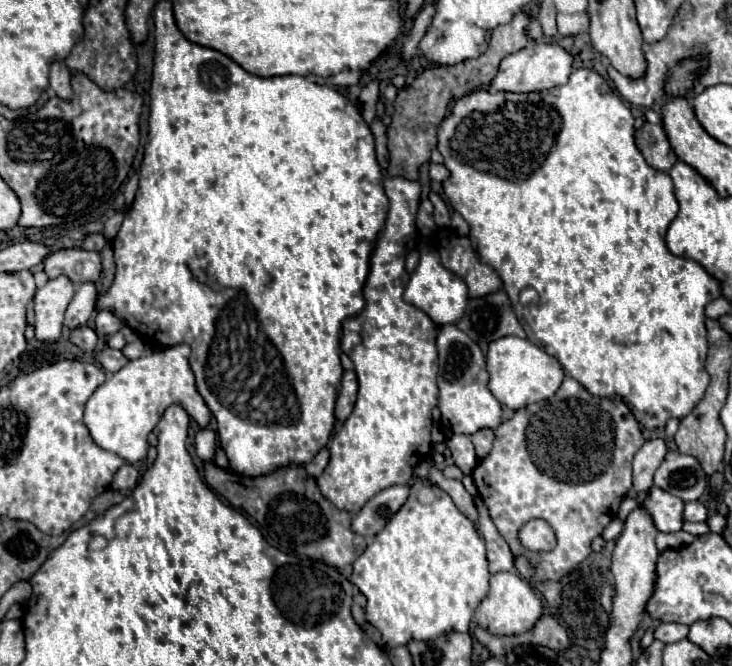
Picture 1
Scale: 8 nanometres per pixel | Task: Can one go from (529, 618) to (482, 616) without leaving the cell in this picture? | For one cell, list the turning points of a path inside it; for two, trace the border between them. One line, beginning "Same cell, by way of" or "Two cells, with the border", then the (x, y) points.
Same cell, by way of (505, 614)

